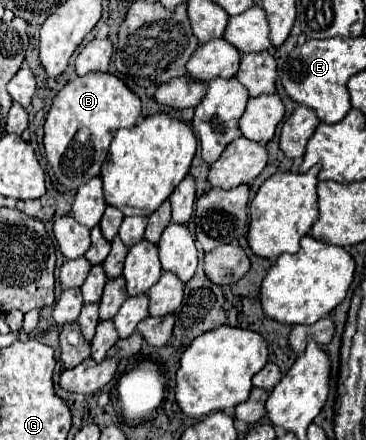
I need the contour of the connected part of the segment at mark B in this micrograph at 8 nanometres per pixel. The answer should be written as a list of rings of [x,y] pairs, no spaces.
[[[95,73],[75,77],[53,99],[45,119],[43,147],[45,157],[55,173],[55,179],[69,191],[79,189],[89,179],[97,177],[107,157],[109,143],[117,129],[135,127],[141,117],[141,101],[131,89],[111,73]]]

